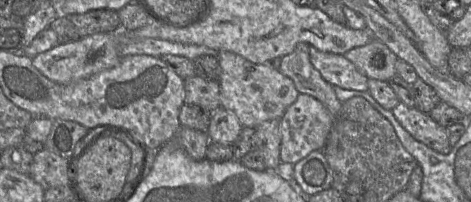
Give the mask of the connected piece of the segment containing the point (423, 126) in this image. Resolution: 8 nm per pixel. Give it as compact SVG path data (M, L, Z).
M401 101L391 111L414 139L443 155L451 152L447 128L433 120L430 114L409 107Z

